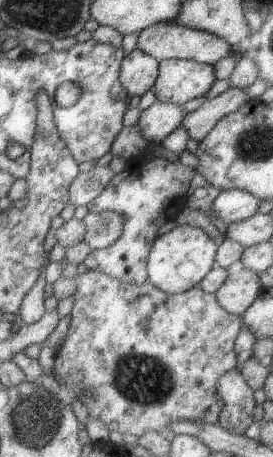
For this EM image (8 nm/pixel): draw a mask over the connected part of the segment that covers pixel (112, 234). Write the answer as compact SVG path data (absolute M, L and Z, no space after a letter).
M89 211L82 221L86 226L84 241L91 249L102 250L122 235L125 218L115 211Z

